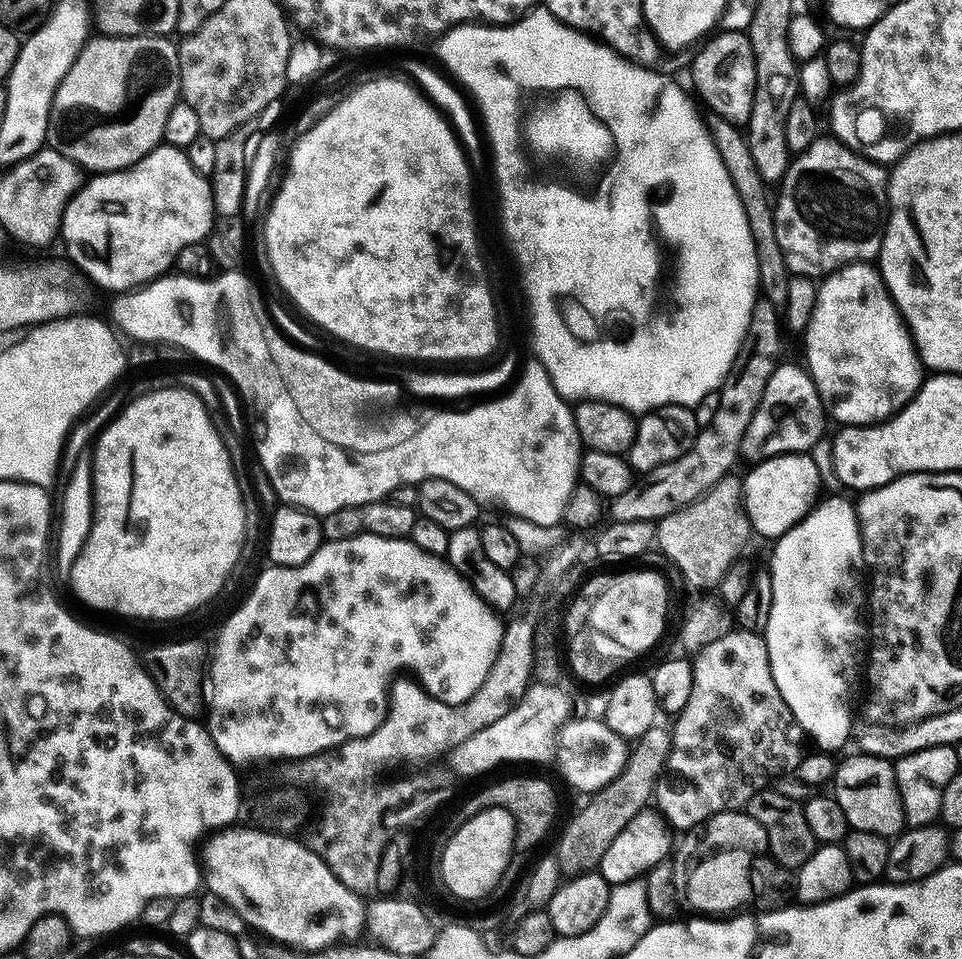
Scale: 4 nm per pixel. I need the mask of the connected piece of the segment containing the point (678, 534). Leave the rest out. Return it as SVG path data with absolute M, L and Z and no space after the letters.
M729 474L694 502L658 521L655 547L664 551L665 558L684 575L690 587L715 589L722 574L743 557L740 555L752 535L744 509L744 481L739 475Z

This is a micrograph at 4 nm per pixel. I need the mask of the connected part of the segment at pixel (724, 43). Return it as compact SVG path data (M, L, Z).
M720 30L705 39L695 52L696 57L692 60L692 84L696 87L697 94L704 99L707 109L720 115L726 122L737 126L747 125L750 110L754 106L756 85L754 50L750 46L750 38L743 32Z

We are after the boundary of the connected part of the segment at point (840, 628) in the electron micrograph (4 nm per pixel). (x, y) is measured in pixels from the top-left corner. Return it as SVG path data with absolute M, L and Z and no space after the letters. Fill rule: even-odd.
M844 494L825 495L816 507L808 511L806 518L802 518L802 522L779 536L773 544L776 545L772 548L770 571L774 602L762 633L770 654L770 670L786 706L790 706L805 737L811 743L813 740L817 749L836 754L854 736L852 683L856 680L856 671L862 668L860 651L866 648L866 565L855 503L851 499L848 501Z

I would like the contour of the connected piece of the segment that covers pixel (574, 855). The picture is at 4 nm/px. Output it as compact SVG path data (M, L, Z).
M663 726L651 728L646 734L631 745L626 766L605 788L599 788L597 792L591 793L587 797L588 804L584 804L572 816L572 821L564 828L564 833L560 836L560 849L555 849L555 856L560 861L561 873L569 877L580 875L581 872L591 872L599 869L602 862L602 854L614 843L614 838L618 838L618 833L634 818L634 814L645 811L653 803L656 794L656 783L664 775L669 757L674 751L672 736Z

